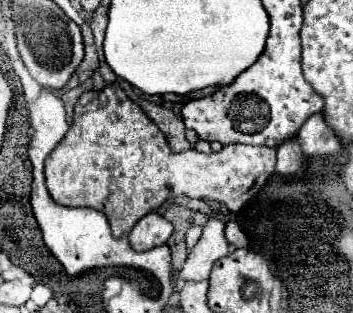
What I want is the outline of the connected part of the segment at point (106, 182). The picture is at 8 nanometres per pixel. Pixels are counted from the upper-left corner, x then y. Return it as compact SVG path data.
M116 85L104 89L108 105L102 109L96 91L84 93L74 107L74 121L60 141L60 145L46 159L46 187L50 197L64 207L92 207L108 217L114 237L126 235L148 211L156 211L162 203L176 195L188 195L190 199L214 199L226 205L230 211L240 211L276 173L276 149L252 147L252 145L226 145L218 153L198 153L196 149L184 153L172 153L166 137L144 115L144 111L132 103L126 93Z

